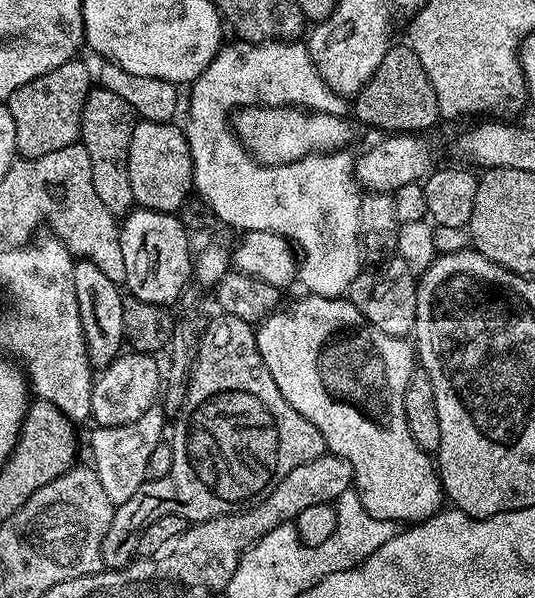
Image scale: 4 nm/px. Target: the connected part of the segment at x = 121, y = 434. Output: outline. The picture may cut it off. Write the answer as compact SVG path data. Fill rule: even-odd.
M154 405L130 424L96 426L93 429L90 465L112 503L130 500L130 496L134 496L134 492L138 492L140 485L149 477L148 465L152 462L152 453L160 446L164 423L164 411L159 405Z

